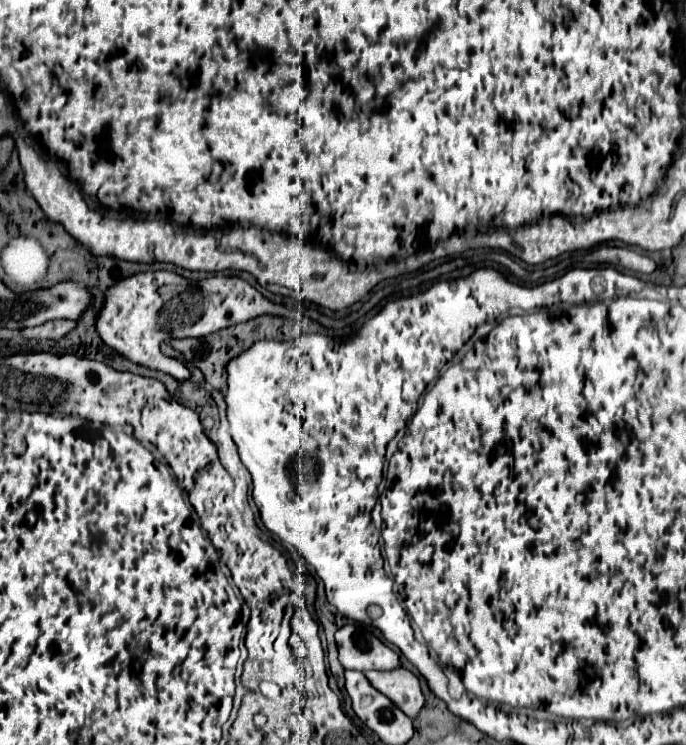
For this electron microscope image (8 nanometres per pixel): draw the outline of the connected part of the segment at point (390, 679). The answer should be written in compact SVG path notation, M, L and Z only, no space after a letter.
M399 668L393 672L371 670L365 676L371 682L371 686L385 694L389 700L393 700L399 710L403 710L409 718L417 718L425 704L425 698L415 674L411 674L405 668Z

